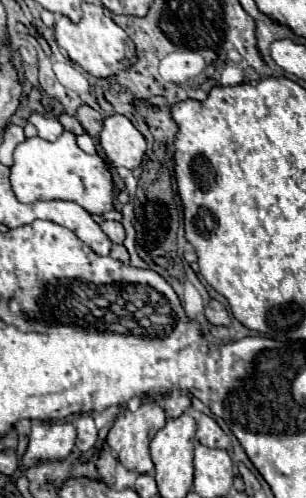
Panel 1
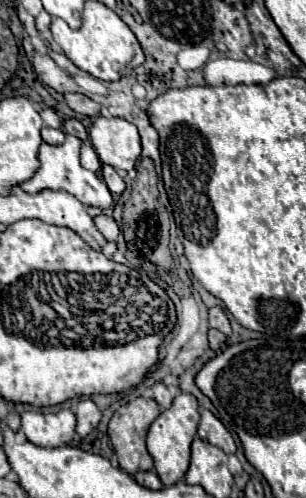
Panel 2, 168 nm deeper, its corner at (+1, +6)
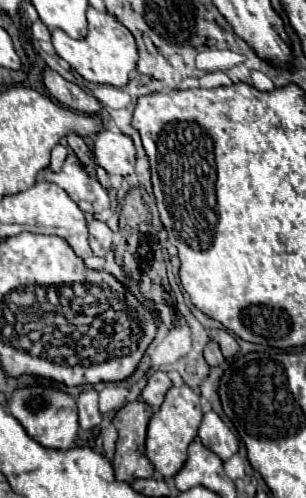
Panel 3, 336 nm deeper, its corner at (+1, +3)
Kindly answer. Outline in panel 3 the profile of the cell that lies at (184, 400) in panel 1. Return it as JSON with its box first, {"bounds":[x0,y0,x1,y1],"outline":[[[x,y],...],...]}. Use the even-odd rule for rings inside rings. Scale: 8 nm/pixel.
{"bounds":[142,371,172,411],"outline":[[[156,371],[150,375],[150,379],[142,391],[142,397],[156,411],[164,403],[164,397],[170,387],[172,387],[172,381],[168,379],[168,375],[164,371]]]}

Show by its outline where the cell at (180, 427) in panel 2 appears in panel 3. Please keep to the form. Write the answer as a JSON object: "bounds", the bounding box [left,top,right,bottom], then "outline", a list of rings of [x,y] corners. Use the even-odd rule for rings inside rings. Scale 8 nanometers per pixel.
{"bounds":[146,385,202,477],"outline":[[[188,385],[172,387],[166,393],[162,407],[152,415],[148,423],[148,437],[146,437],[146,457],[162,477],[174,477],[184,467],[188,459],[188,445],[196,437],[200,421],[202,421],[200,395]]]}

